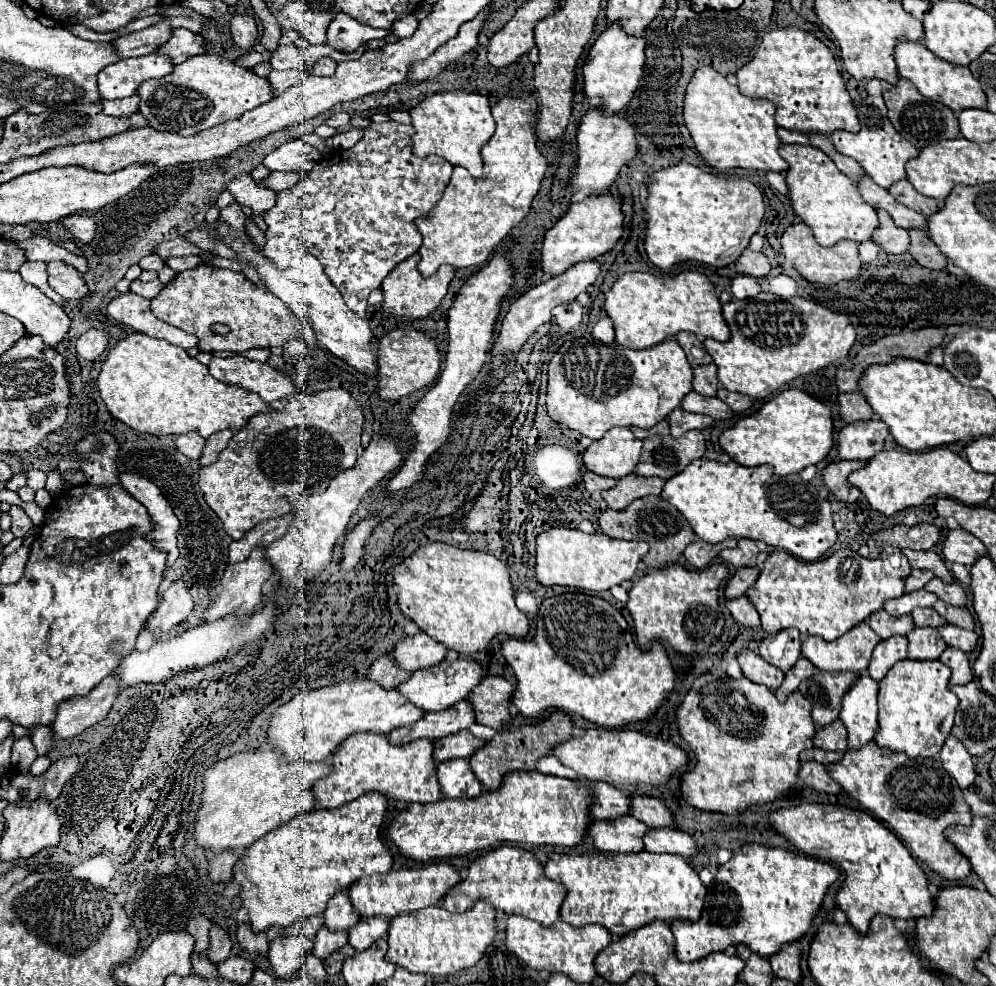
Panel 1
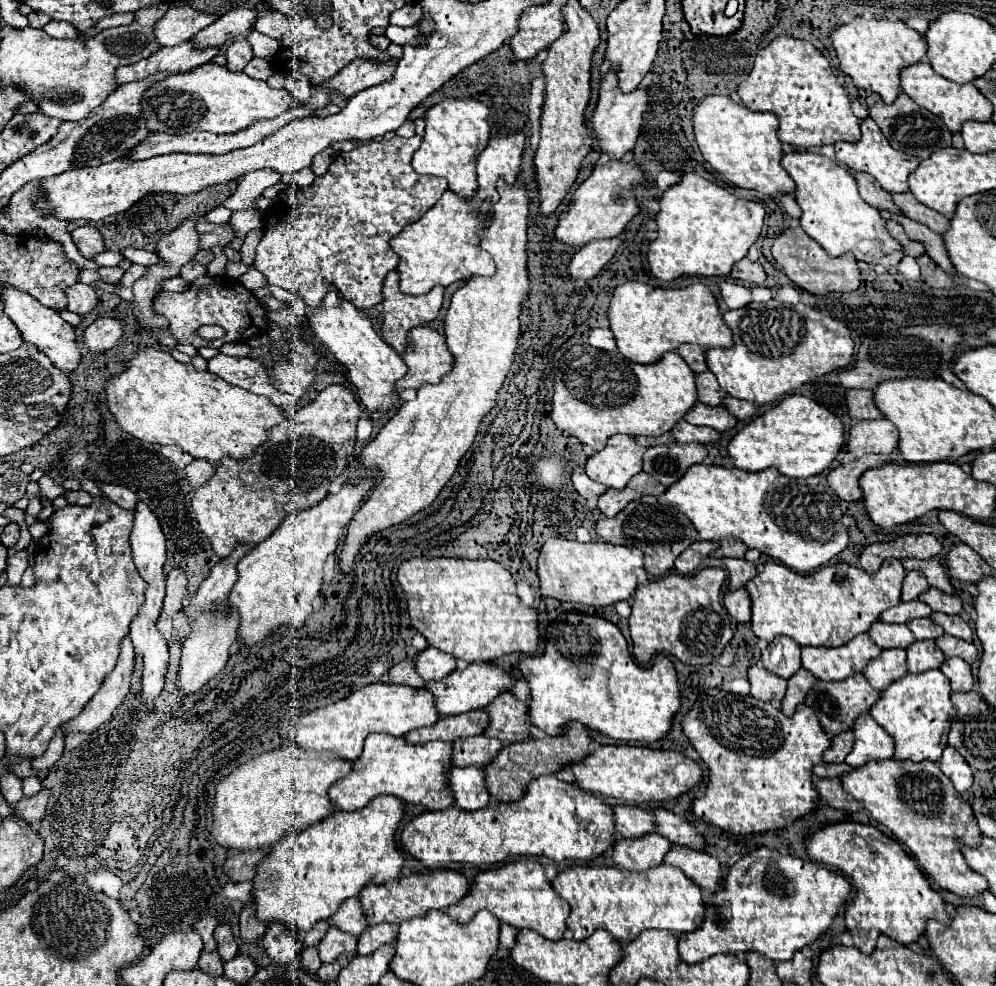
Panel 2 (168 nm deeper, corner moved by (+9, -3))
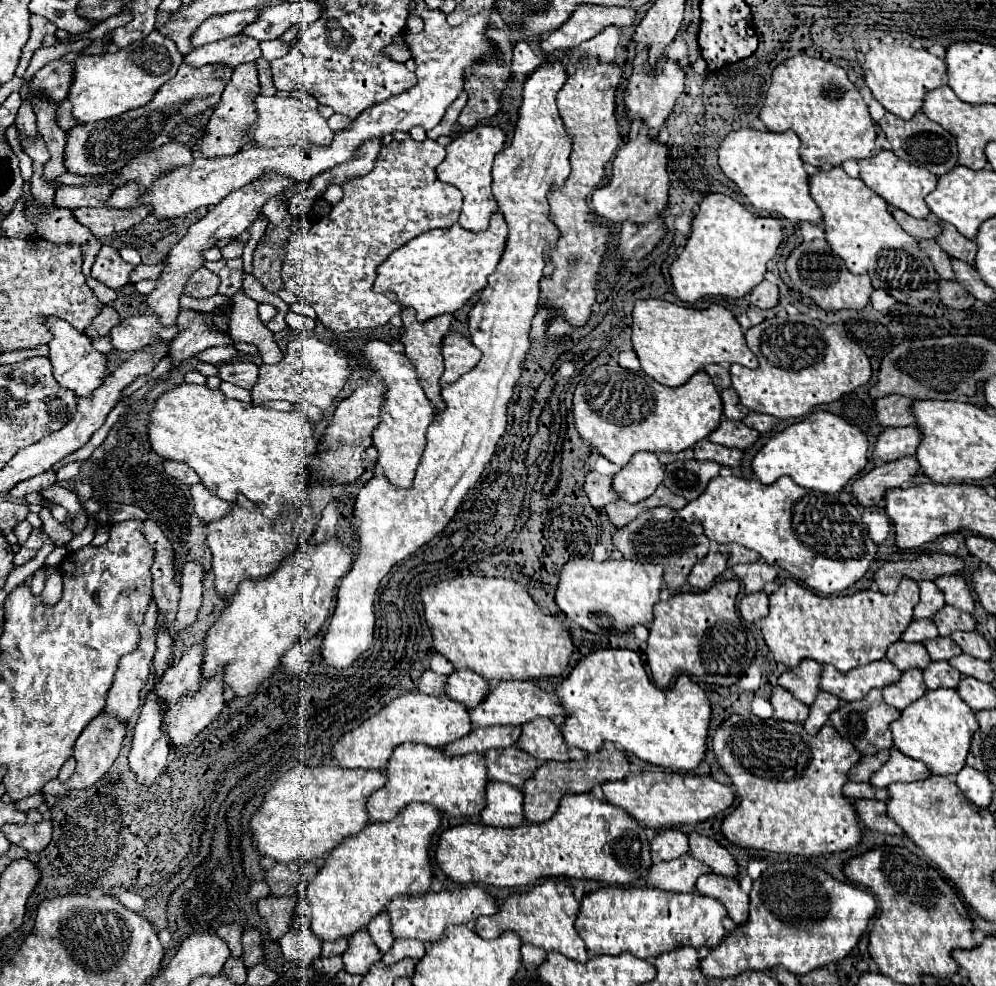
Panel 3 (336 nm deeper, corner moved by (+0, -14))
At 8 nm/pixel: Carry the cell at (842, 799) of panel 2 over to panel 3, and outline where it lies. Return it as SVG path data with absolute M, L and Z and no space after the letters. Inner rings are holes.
M855 799L853 807L857 811L859 821L863 821L863 825L867 829L881 831L881 833L891 833L891 835L893 833L903 833L899 829L899 825L885 815L885 803L877 801L877 799Z

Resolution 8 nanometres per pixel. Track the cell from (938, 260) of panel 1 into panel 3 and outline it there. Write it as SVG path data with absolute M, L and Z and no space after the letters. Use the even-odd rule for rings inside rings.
M939 279L939 297L943 305L953 309L969 309L975 303L975 297L969 295L957 281Z

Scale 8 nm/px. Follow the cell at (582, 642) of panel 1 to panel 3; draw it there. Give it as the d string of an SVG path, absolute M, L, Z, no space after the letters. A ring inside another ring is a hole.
M597 649L583 655L573 671L555 687L555 693L561 701L561 707L565 709L561 735L569 747L595 753L603 741L613 741L623 751L669 771L691 771L705 755L705 739L711 717L705 691L695 681L691 681L689 675L679 675L677 683L669 689L655 687L643 669L641 657L631 649Z

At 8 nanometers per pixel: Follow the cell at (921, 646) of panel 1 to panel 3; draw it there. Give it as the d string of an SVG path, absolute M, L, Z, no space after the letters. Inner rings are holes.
M931 661L927 669L923 669L923 679L925 679L925 685L929 689L939 689L939 687L957 687L959 679L961 679L961 673L955 671L955 667L951 667L947 661Z

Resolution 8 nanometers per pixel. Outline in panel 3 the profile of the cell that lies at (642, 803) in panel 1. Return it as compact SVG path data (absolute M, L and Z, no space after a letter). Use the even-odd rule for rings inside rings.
M689 833L689 845L691 845L691 857L695 857L701 863L707 863L715 873L735 877L737 875L737 865L731 853L721 847L717 841L699 835L699 833Z

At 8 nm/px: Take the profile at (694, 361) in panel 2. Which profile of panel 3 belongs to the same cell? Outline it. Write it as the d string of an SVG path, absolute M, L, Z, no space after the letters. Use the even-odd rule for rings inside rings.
M711 365L711 367L703 367L703 371L711 375L711 381L715 383L715 387L719 391L723 391L725 387L731 385L731 381L729 381L729 369L727 367L723 367L723 365Z

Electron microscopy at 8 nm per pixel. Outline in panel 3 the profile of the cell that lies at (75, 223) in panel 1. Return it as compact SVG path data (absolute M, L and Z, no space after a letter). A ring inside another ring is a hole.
M103 245L99 249L99 253L95 255L95 263L91 267L91 275L111 289L119 289L125 283L129 283L131 271L133 271L133 265L125 263L119 251L109 245Z

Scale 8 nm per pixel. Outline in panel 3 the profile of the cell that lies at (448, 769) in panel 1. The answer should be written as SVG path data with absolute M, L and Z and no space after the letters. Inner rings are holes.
M489 781L485 789L487 803L479 813L485 825L517 827L523 823L523 795L519 787Z

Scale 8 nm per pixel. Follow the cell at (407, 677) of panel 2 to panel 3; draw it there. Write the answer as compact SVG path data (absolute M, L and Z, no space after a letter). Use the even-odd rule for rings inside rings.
M427 669L419 679L417 691L425 693L425 695L441 695L443 687L445 687L445 675L437 675Z

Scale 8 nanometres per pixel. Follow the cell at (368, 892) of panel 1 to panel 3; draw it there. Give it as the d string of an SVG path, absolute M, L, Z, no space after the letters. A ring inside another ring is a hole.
M471 885L461 891L427 891L425 895L399 895L399 899L391 899L391 903L387 903L393 937L419 939L423 943L437 941L443 935L447 923L461 925L477 919L479 915L493 915L495 911L497 907L493 897L479 885Z

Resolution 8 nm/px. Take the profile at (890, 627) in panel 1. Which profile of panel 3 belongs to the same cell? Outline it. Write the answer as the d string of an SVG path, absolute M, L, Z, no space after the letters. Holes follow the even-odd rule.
M905 641L893 643L887 649L887 659L895 667L899 667L901 671L911 669L911 667L925 669L929 665L929 661L931 661L931 657L927 655L927 649L921 643L905 643Z

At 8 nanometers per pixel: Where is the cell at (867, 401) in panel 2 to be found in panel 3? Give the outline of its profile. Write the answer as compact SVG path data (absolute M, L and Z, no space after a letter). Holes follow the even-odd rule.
M887 395L883 399L875 399L875 419L883 427L905 427L915 425L913 415L909 413L909 405L913 399L899 397L899 395Z

